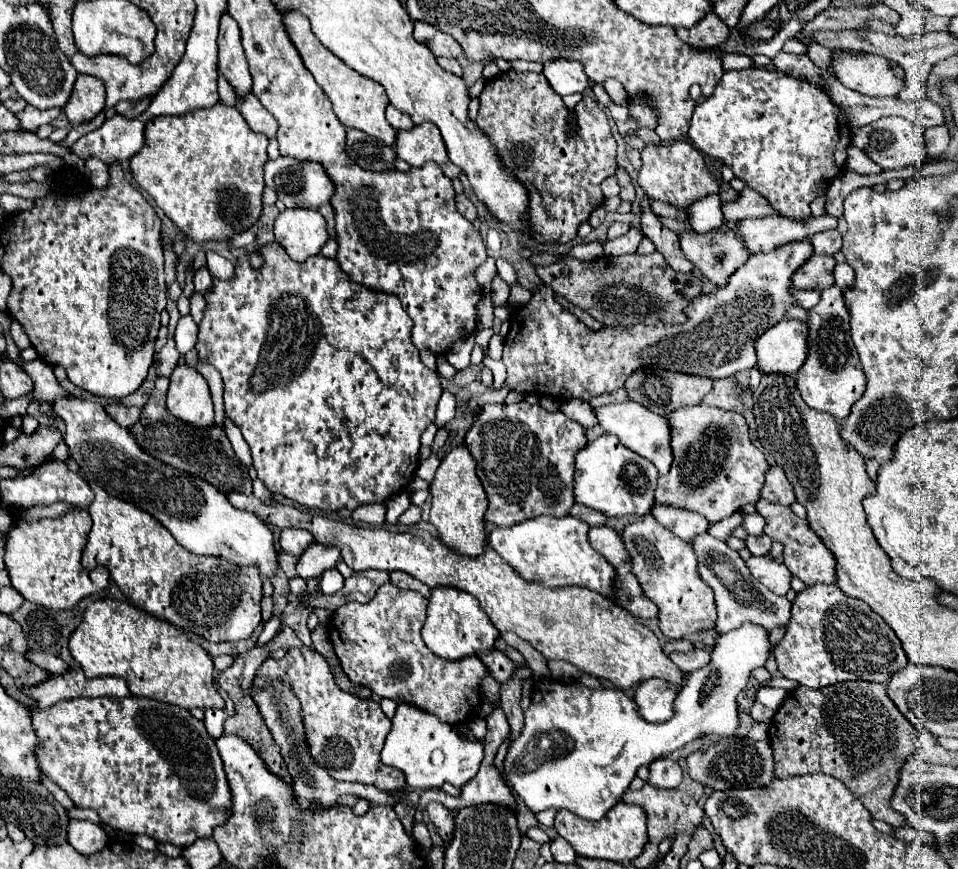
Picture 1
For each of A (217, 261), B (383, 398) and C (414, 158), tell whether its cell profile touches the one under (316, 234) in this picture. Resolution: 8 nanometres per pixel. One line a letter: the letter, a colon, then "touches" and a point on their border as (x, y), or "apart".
A: apart
B: touches (291, 257)
C: apart

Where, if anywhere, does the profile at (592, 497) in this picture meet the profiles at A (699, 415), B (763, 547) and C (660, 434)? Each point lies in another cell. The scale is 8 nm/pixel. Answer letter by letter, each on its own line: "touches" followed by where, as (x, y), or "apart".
A: touches (656, 488)
B: apart
C: touches (634, 451)

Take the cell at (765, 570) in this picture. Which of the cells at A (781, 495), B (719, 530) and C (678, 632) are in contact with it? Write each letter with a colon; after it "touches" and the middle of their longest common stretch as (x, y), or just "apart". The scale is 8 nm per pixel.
A: apart
B: apart
C: apart

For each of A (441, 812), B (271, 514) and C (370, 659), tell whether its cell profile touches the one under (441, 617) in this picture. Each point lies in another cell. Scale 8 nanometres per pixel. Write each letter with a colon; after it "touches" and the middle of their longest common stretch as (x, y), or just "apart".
A: apart
B: touches (476, 599)
C: touches (430, 649)

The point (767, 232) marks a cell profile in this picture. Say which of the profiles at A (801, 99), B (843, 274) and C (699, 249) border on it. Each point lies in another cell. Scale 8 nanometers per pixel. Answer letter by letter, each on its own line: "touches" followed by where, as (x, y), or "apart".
A: touches (792, 218)
B: apart
C: touches (740, 239)

